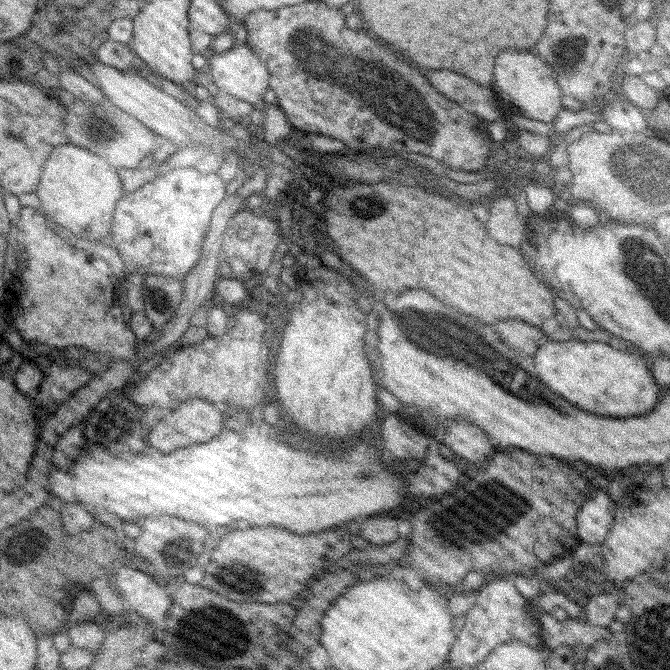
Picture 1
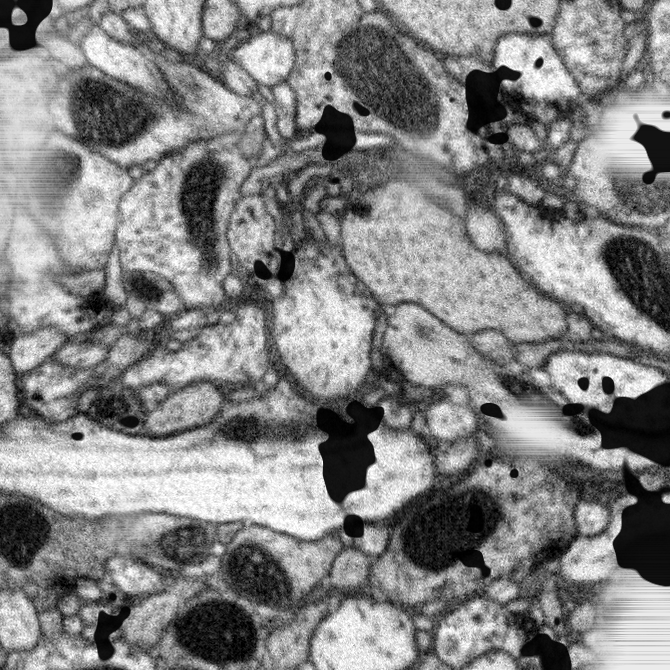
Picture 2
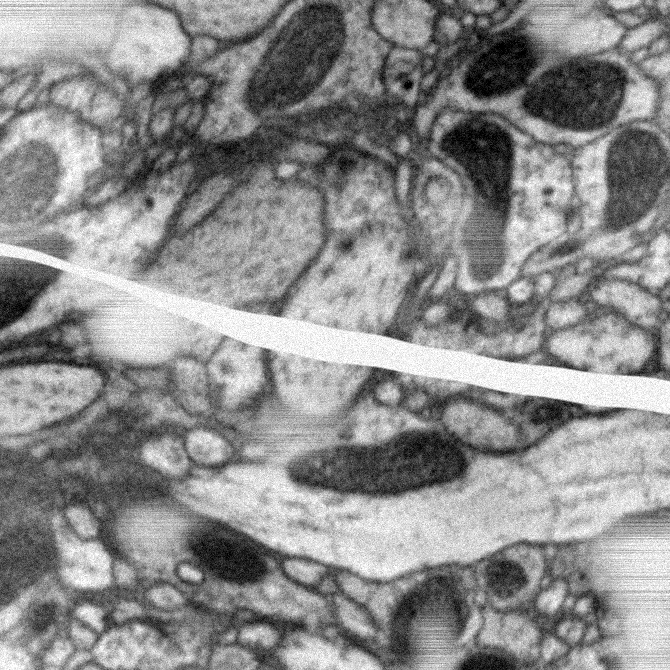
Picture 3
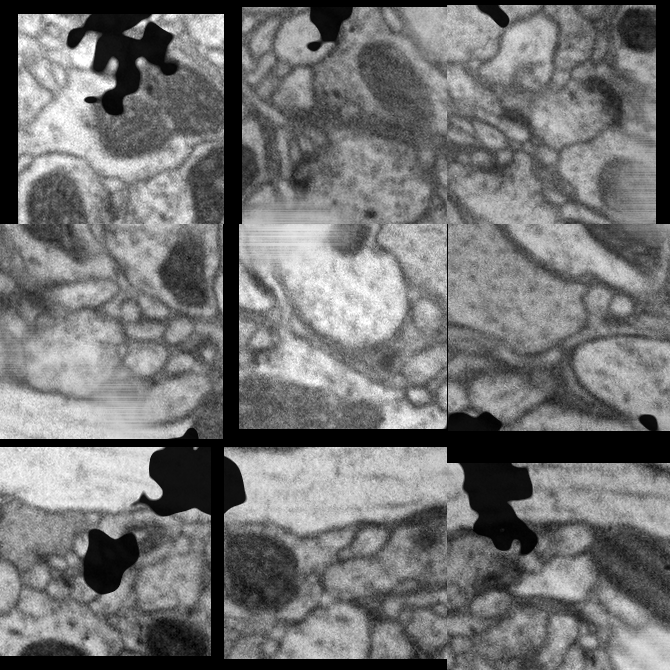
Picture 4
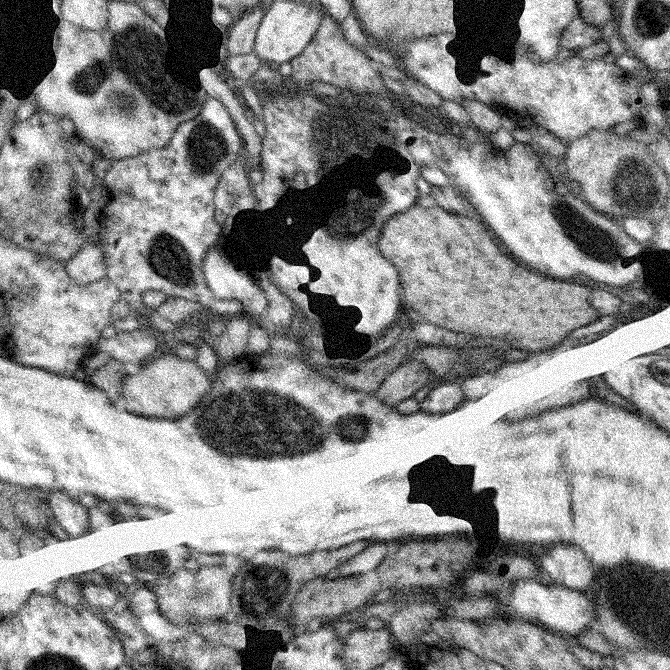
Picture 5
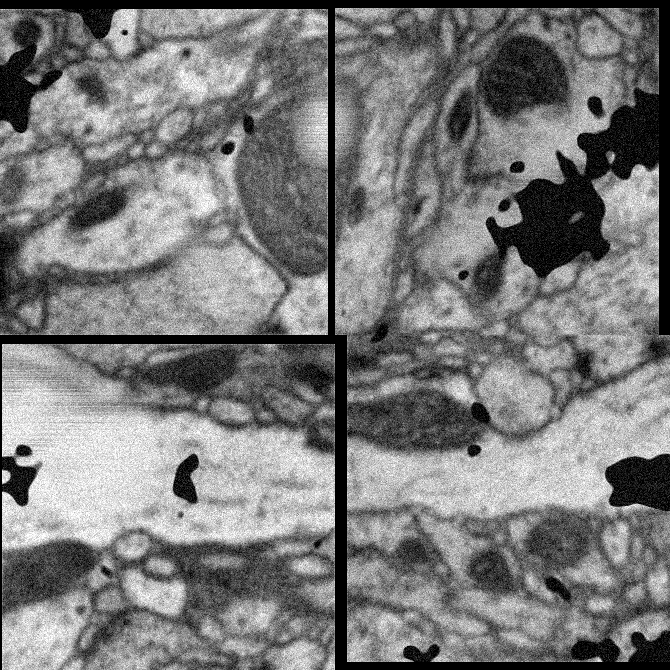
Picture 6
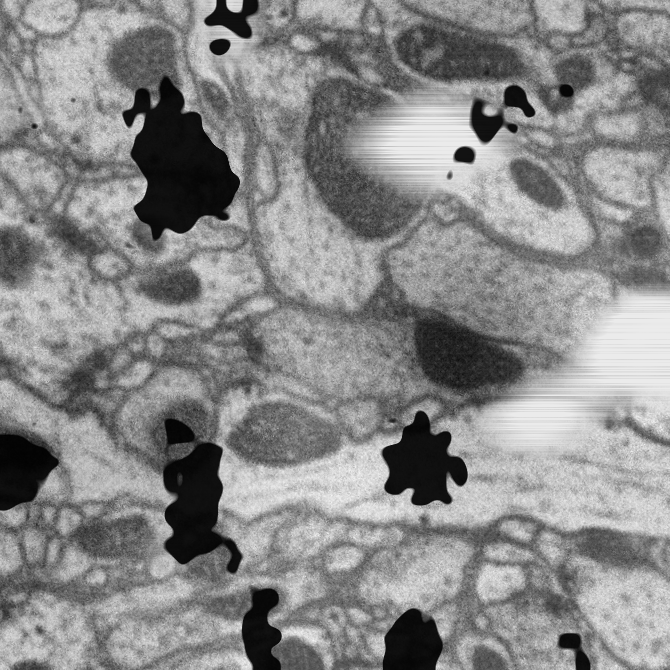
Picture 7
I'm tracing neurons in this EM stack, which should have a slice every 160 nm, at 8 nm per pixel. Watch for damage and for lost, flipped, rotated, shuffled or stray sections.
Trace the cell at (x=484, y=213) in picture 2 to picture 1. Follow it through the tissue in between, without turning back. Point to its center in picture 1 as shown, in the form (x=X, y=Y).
(x=508, y=227)

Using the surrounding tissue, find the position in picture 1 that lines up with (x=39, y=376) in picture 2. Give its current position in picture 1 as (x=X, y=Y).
(x=45, y=389)

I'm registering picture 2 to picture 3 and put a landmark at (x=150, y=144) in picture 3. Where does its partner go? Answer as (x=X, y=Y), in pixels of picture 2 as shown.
(x=524, y=157)

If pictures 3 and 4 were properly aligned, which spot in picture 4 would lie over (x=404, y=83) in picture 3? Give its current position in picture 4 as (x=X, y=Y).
(x=290, y=111)

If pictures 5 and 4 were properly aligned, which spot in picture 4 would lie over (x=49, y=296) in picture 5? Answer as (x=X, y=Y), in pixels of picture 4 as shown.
(x=62, y=308)

